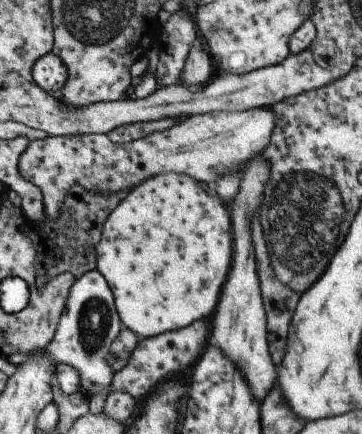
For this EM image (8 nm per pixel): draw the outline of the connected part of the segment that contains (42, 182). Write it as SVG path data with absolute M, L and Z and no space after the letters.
M271 107L251 108L230 113L207 112L194 116L186 116L176 121L174 126L160 132L151 132L145 137L132 142L114 144L104 134L83 134L72 136L47 136L42 140L29 141L28 146L19 156L17 171L20 178L34 185L41 194L43 215L48 220L56 220L59 215L66 191L73 184L80 185L85 191L99 193L104 191L119 193L148 180L149 178L166 174L183 174L194 177L195 181L208 184L228 173L230 167L240 167L255 154L260 154L268 145L275 129L275 113Z

